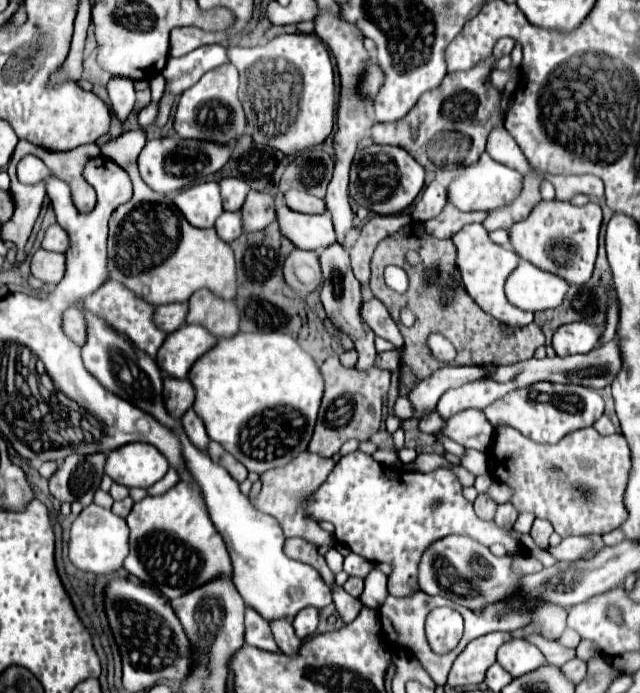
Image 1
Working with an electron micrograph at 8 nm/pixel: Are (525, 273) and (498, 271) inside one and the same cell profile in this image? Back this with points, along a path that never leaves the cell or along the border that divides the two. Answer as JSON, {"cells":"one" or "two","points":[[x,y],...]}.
{"cells":"two","points":[[521,259],[517,268],[513,269],[513,272],[508,276],[504,292],[508,302],[513,307],[534,313]]}

